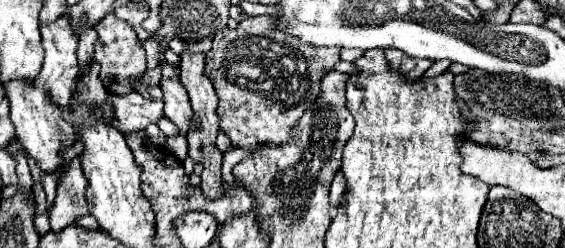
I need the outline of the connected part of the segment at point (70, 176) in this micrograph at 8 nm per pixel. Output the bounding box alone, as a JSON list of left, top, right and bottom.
[48,158,90,232]

